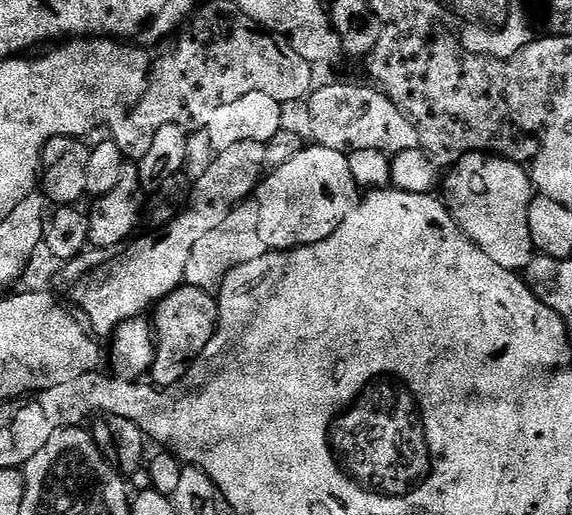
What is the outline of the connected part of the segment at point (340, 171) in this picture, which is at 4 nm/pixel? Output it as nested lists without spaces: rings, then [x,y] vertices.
[[[321,144],[297,152],[258,184],[259,241],[266,250],[287,251],[317,244],[331,235],[350,216],[361,200],[348,156]]]

